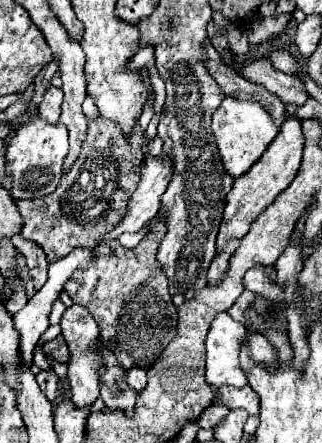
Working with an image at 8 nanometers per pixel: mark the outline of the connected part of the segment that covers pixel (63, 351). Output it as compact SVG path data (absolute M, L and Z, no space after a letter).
M62 334L56 336L54 340L46 342L44 348L42 348L42 352L46 356L52 356L56 362L68 362L70 360L70 352L68 352L68 346L66 346L66 340L64 340Z

